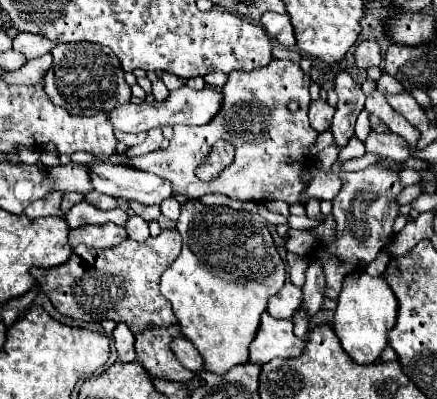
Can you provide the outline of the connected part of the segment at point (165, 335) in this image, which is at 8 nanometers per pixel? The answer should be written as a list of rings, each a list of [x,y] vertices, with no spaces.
[[[178,325],[162,329],[146,329],[144,333],[136,333],[136,357],[152,377],[186,383],[196,373],[186,369],[172,353],[170,343],[176,337],[182,337]]]

